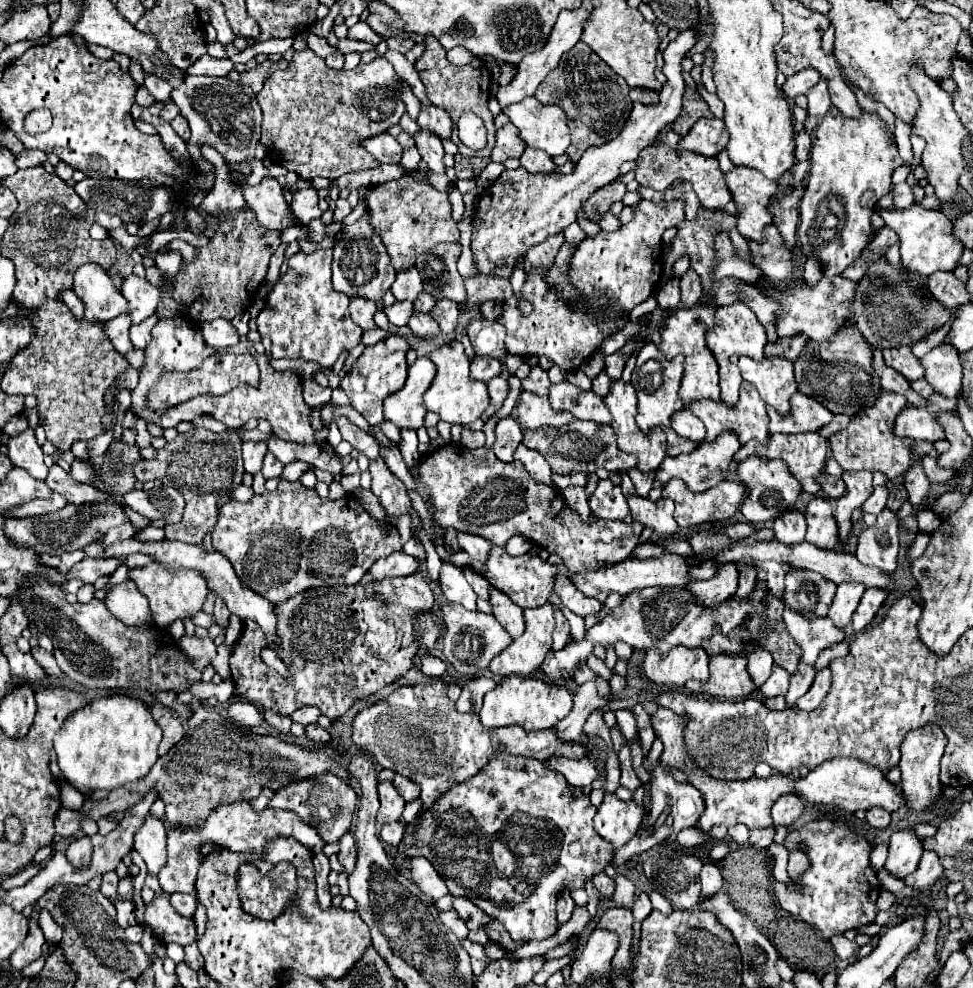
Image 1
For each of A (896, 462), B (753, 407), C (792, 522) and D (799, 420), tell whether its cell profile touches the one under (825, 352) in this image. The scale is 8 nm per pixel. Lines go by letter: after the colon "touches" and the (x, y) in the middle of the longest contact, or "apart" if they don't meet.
A: touches (870, 405)
B: apart
C: apart
D: touches (817, 400)

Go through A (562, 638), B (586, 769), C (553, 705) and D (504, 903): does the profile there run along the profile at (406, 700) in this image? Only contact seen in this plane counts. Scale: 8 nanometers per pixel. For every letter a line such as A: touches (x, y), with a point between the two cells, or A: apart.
A: apart
B: touches (565, 756)
C: touches (511, 725)
D: touches (480, 770)

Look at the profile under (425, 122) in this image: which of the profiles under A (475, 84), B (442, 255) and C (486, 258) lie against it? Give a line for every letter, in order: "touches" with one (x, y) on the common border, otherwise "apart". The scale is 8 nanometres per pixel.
A: touches (445, 111)
B: apart
C: apart

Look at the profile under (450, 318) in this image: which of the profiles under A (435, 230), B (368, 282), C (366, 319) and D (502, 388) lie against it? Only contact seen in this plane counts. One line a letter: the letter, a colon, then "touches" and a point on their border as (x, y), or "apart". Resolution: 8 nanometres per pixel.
A: apart
B: apart
C: apart
D: apart

